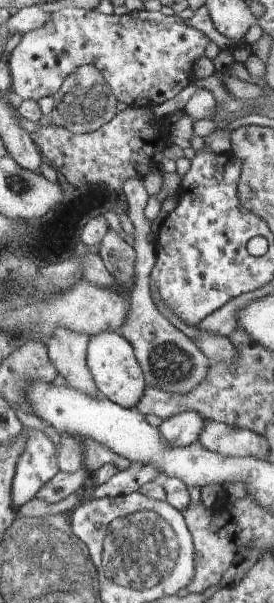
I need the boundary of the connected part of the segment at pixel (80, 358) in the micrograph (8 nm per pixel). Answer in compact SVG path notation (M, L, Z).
M61 326L47 339L50 358L58 373L67 379L65 385L100 398L104 395L97 389L87 362L90 344L87 334Z

